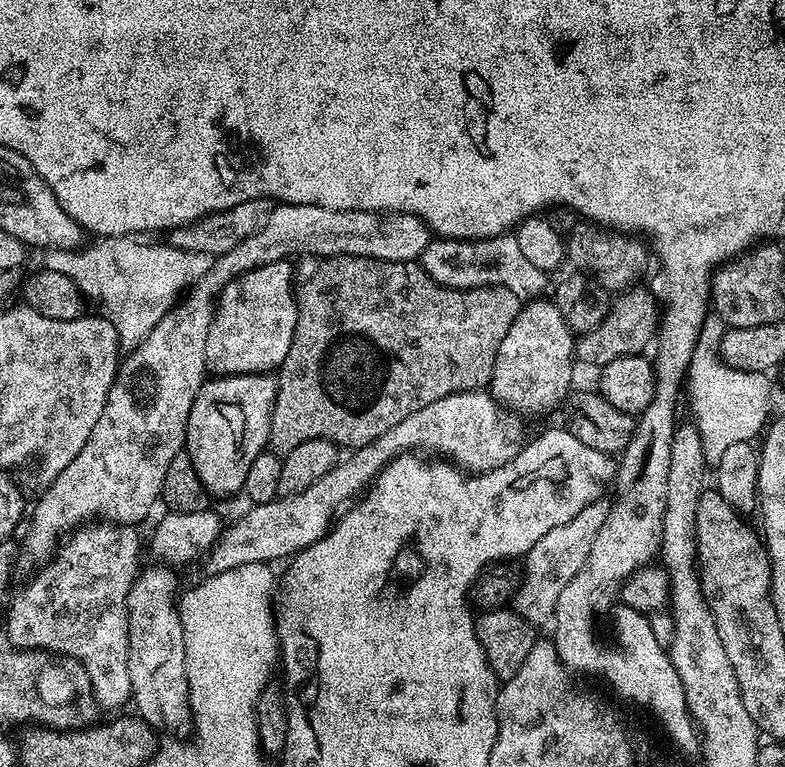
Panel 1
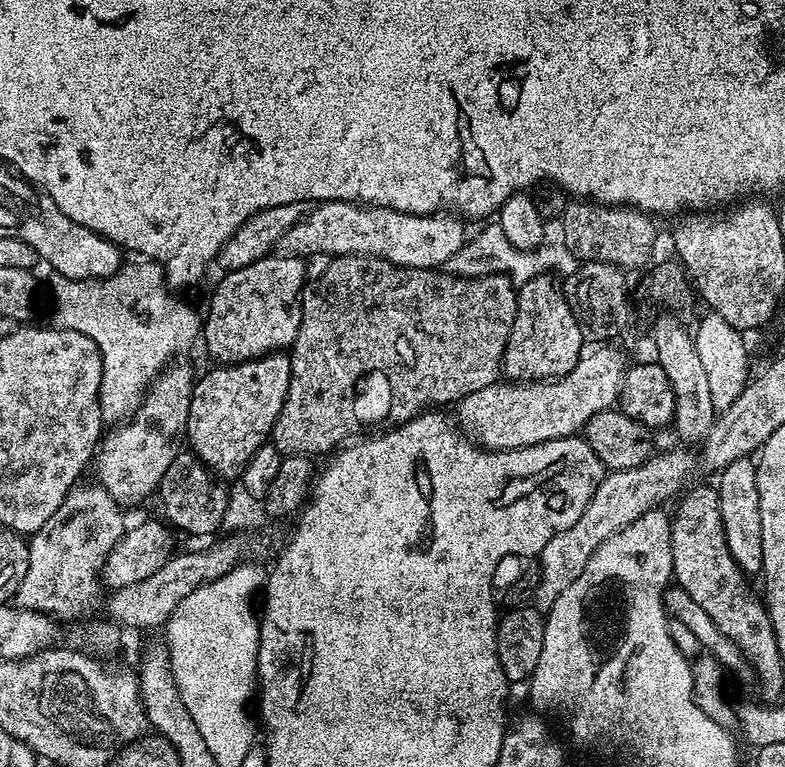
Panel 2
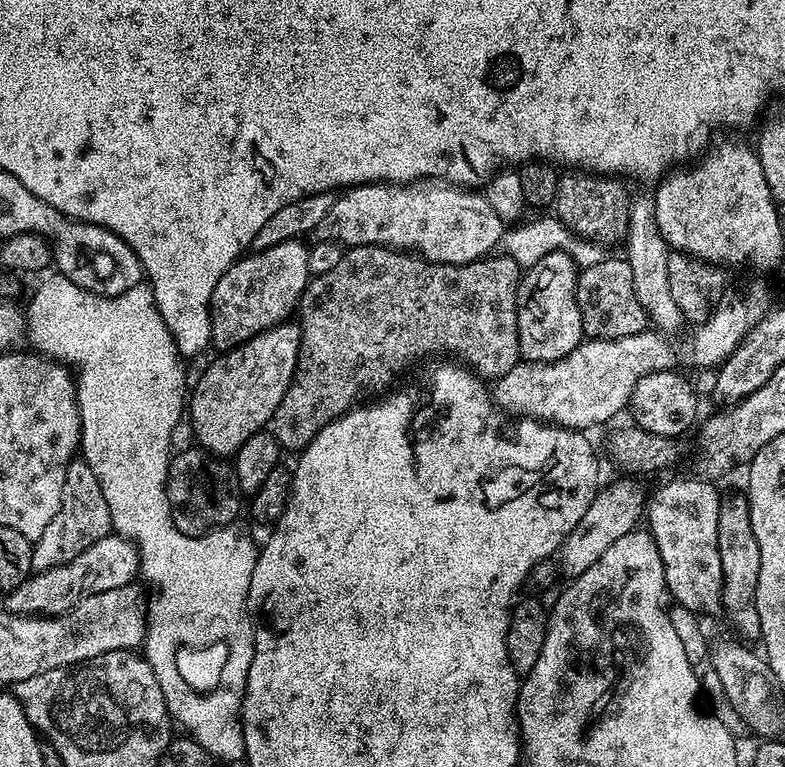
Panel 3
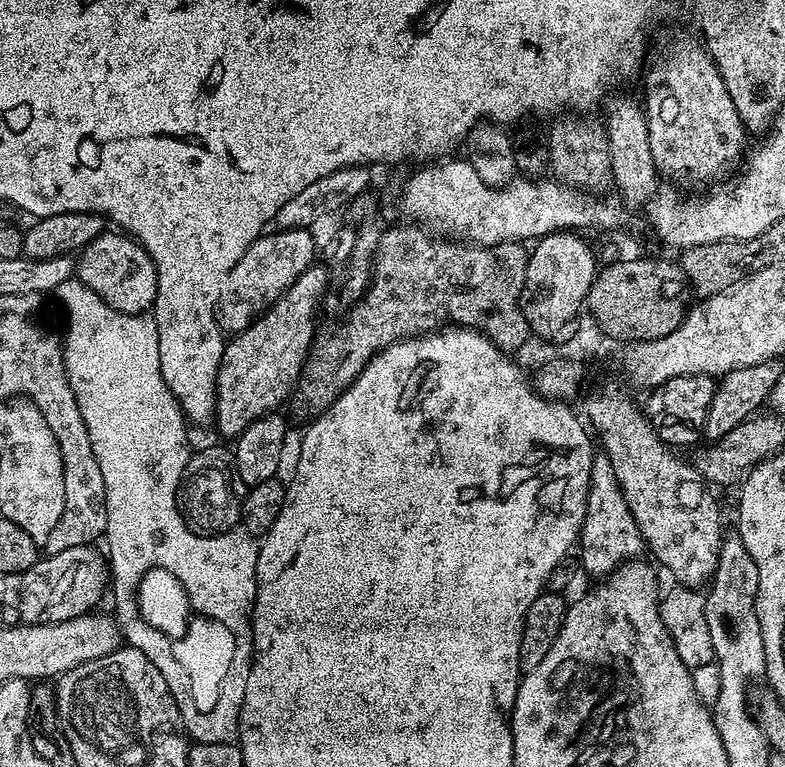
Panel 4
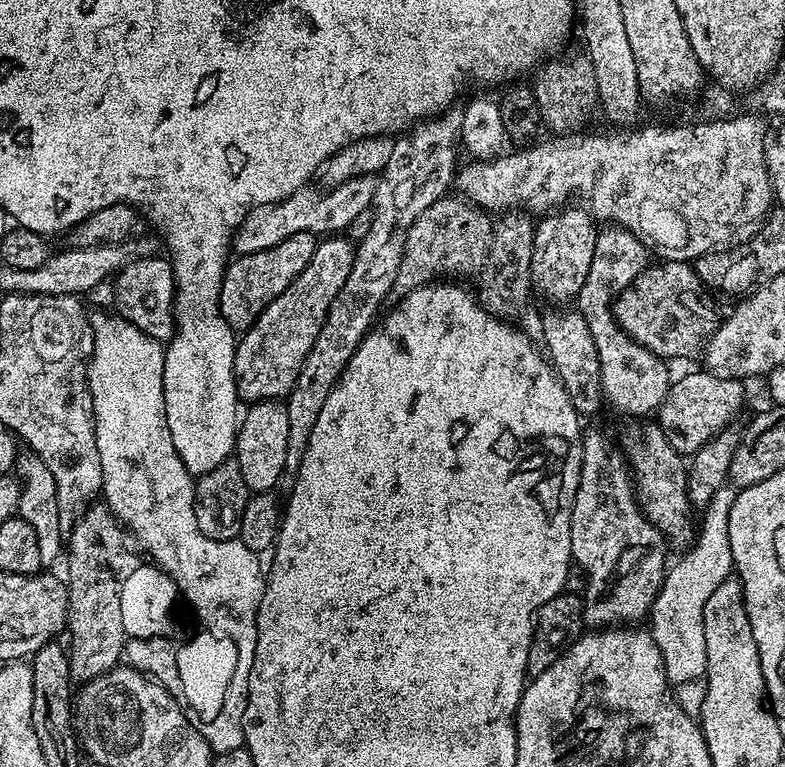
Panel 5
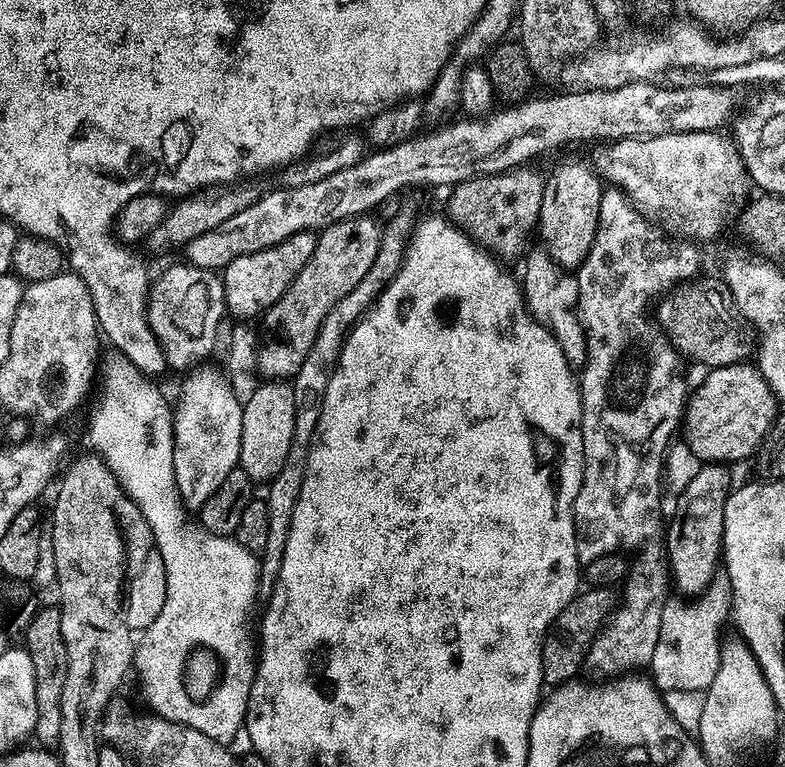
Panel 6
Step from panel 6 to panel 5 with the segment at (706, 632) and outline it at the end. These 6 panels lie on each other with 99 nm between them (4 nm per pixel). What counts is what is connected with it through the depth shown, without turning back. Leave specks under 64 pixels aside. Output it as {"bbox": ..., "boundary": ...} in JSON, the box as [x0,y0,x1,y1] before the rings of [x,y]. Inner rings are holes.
{"bbox":[650,486,736,686],"boundary":[[[725,486],[718,490],[718,494],[714,494],[714,498],[703,509],[704,522],[701,526],[699,523],[698,535],[691,547],[687,549],[689,552],[677,564],[675,561],[665,571],[660,592],[652,603],[650,631],[662,654],[668,683],[673,686],[699,680],[707,670],[703,607],[714,590],[718,589],[719,584],[731,577],[734,572],[728,527],[730,526],[730,506],[734,506],[736,493],[735,487]]]}

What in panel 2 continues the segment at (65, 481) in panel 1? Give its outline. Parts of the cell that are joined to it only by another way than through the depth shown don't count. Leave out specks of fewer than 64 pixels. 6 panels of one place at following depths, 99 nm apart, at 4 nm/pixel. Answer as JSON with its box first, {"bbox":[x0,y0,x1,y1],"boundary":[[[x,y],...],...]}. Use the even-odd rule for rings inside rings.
{"bbox":[94,362,194,506],"boundary":[[[179,362],[173,363],[156,377],[155,384],[145,392],[140,408],[131,419],[113,427],[116,429],[109,436],[107,433],[103,437],[94,457],[94,469],[96,468],[97,476],[95,479],[99,487],[105,488],[115,498],[117,504],[121,506],[140,504],[151,492],[153,495],[159,489],[166,470],[170,470],[170,462],[174,462],[174,458],[181,452],[186,440],[193,383],[194,375],[192,376],[191,370]]]}

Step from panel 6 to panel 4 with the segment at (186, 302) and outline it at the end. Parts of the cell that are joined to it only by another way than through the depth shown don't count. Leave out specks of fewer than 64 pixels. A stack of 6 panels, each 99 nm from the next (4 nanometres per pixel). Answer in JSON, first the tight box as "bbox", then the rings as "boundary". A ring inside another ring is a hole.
{"bbox":[74,230,156,316],"boundary":[[[106,230],[84,247],[75,261],[74,272],[83,284],[90,286],[90,290],[94,290],[94,294],[101,296],[114,310],[139,316],[156,303],[156,267],[141,244],[127,234],[112,231],[116,230]]]}

